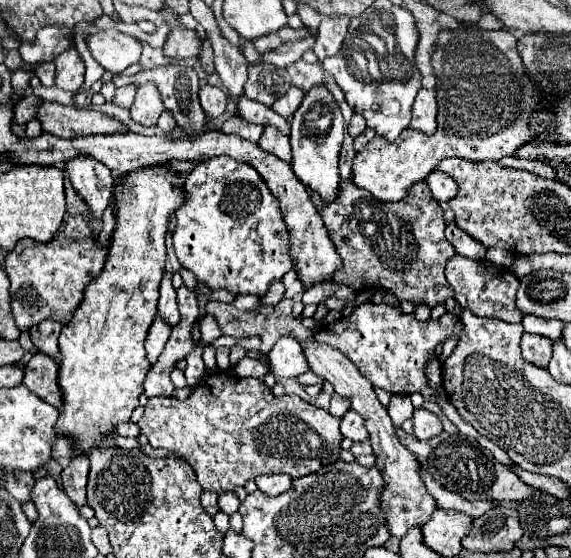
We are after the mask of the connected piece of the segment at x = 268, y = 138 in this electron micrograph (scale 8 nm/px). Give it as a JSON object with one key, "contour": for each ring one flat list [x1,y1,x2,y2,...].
{"contour":[[266,125,263,130,263,138,259,140,259,148,265,152,271,152,279,156,285,162,291,162,291,146,289,146,289,136,281,134,275,126]]}

